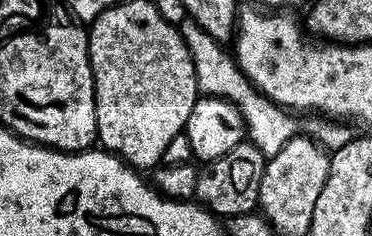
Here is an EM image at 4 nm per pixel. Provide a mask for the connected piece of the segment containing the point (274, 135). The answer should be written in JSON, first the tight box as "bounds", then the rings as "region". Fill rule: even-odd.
{"bounds":[183,26,298,158],"region":[[[189,26],[183,32],[185,44],[189,48],[189,54],[193,59],[195,74],[197,75],[197,87],[206,96],[221,96],[224,100],[237,106],[237,111],[243,121],[244,131],[252,142],[266,158],[279,154],[283,146],[292,136],[298,135],[296,115],[290,114],[280,104],[274,104],[267,97],[262,96],[241,71],[238,61],[232,60],[224,52],[222,45],[212,40],[205,31],[196,26]]]}

